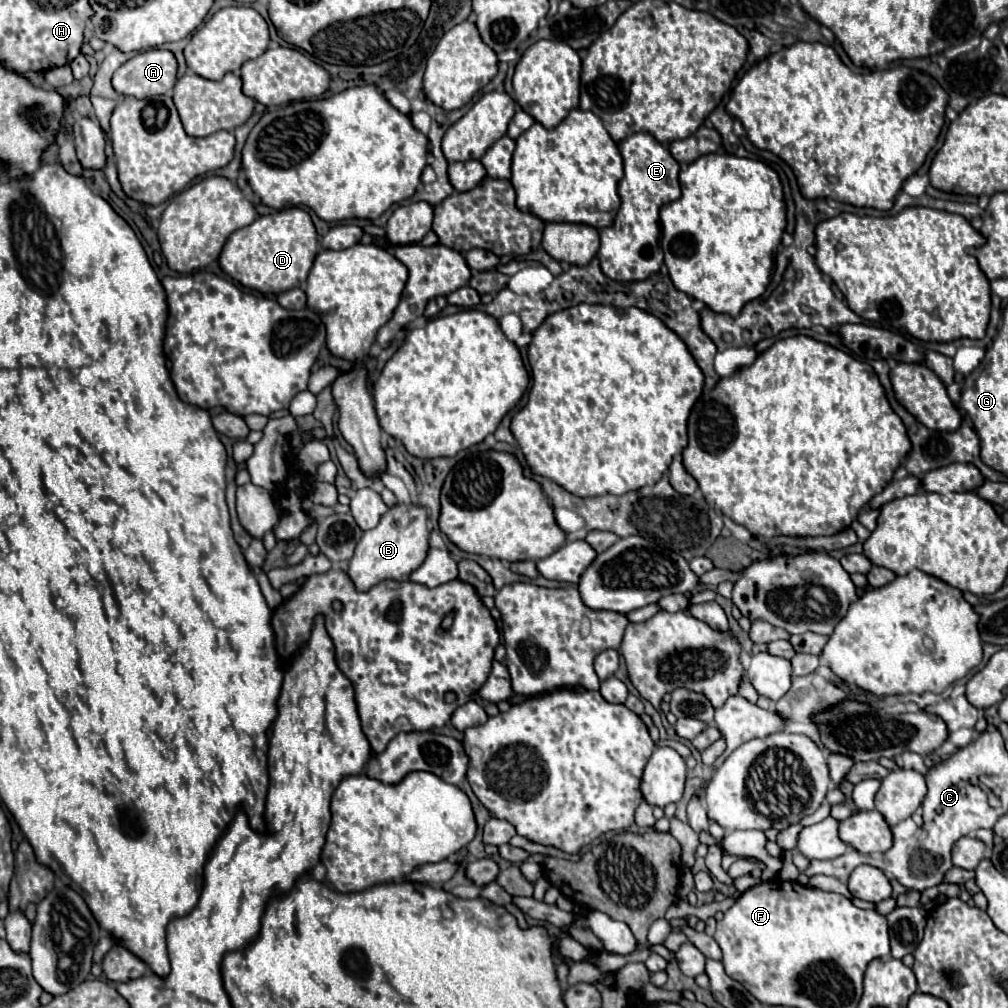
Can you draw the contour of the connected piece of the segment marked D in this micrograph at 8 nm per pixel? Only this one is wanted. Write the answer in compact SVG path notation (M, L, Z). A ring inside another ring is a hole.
M285 208L269 216L259 216L253 224L233 232L225 242L225 248L221 250L219 266L227 276L231 276L233 280L247 288L259 290L263 294L279 294L289 288L299 288L305 284L315 256L317 256L317 232L311 222L311 216L303 208Z

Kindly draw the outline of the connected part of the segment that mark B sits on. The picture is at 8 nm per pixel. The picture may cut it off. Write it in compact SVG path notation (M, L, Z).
M397 504L389 508L381 522L373 528L363 532L361 540L357 542L355 554L349 560L347 576L355 584L359 592L367 592L381 580L405 580L413 568L419 568L429 550L429 530L427 530L427 512L415 504Z

